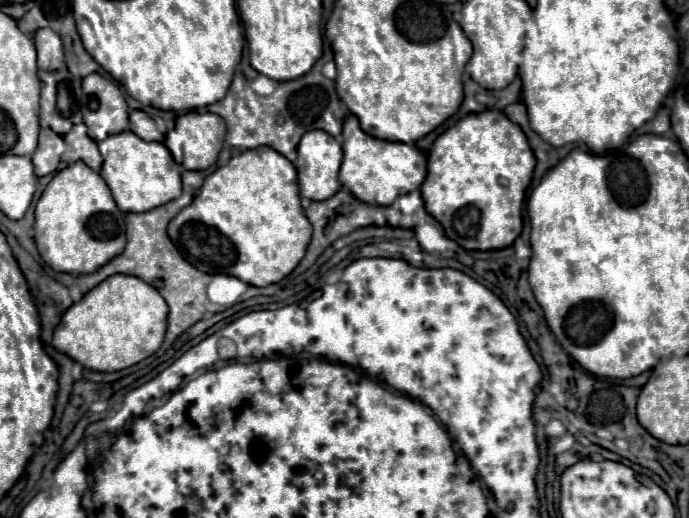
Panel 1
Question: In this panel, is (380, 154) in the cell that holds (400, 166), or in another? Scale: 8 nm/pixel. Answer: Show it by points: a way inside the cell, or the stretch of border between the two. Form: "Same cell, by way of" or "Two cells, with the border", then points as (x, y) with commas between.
Same cell, by way of (391, 159)

